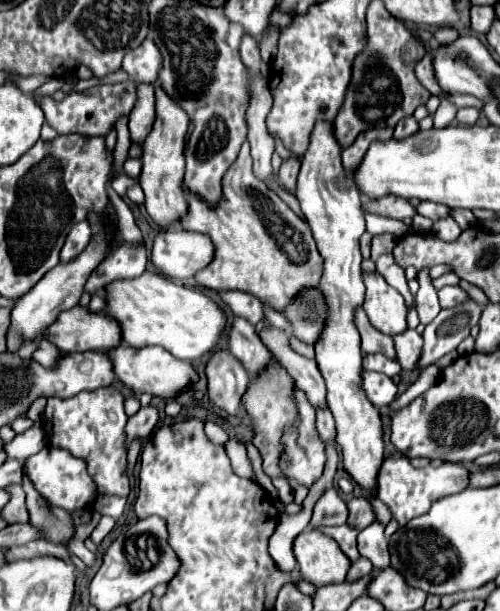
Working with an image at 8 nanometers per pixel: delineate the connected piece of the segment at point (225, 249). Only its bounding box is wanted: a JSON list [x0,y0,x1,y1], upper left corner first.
[180,141,322,313]

